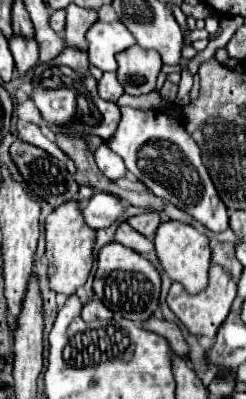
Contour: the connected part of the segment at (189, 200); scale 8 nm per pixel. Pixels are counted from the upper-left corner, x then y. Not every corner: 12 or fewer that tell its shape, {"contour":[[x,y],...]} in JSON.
{"contour":[[124,106],[106,144],[156,196],[214,232],[226,206],[166,110]]}

